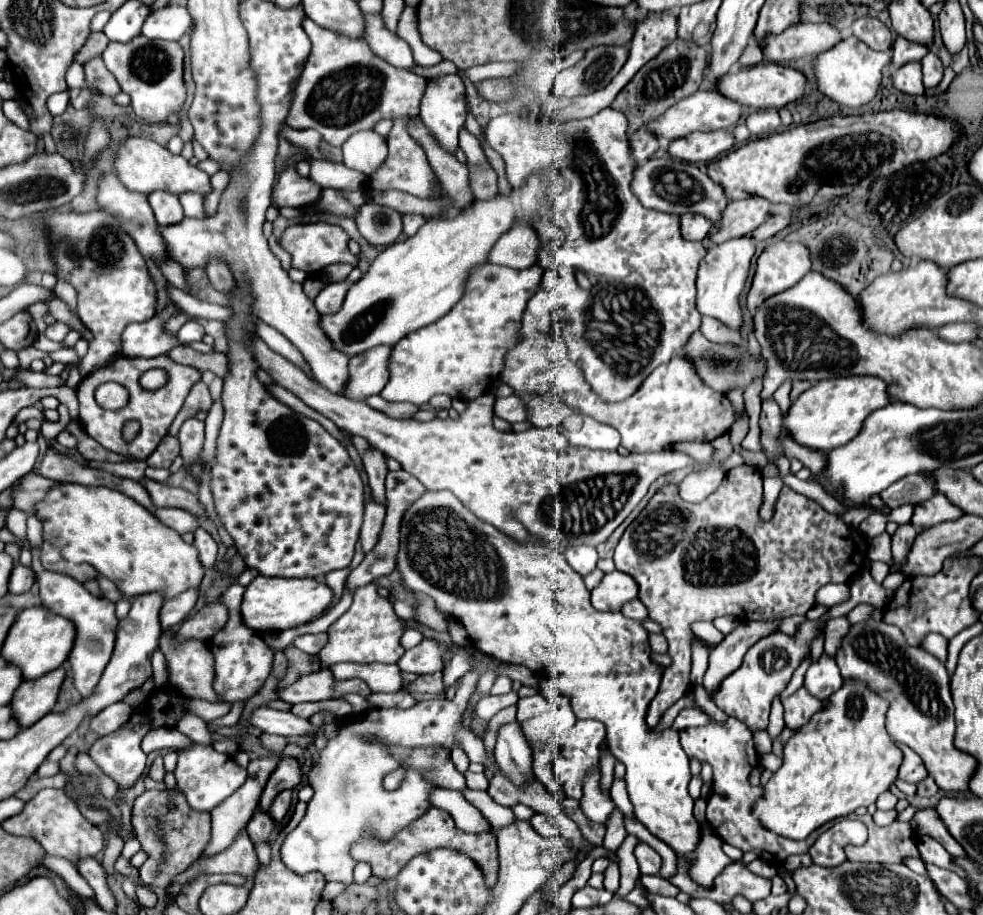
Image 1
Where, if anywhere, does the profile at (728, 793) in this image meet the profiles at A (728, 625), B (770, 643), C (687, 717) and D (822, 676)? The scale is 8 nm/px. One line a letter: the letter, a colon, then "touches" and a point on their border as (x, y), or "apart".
A: apart
B: touches (742, 722)
C: touches (695, 726)
D: apart

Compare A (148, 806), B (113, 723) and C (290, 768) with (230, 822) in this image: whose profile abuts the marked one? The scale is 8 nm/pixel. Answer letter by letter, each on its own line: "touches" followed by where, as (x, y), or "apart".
A: touches (210, 834)
B: apart
C: touches (265, 785)

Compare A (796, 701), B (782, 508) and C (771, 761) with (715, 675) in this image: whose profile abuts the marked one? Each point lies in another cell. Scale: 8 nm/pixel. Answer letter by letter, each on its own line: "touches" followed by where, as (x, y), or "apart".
A: apart
B: touches (762, 619)
C: apart

